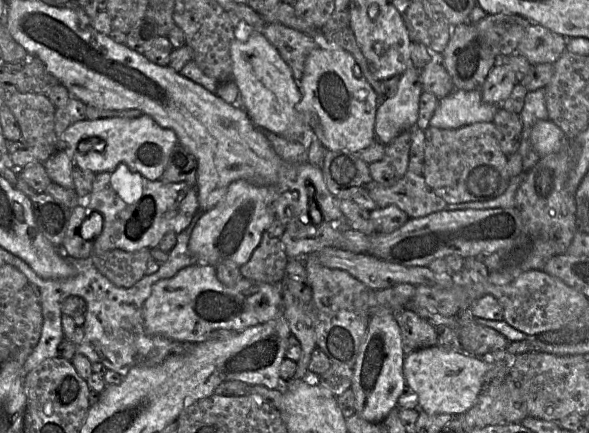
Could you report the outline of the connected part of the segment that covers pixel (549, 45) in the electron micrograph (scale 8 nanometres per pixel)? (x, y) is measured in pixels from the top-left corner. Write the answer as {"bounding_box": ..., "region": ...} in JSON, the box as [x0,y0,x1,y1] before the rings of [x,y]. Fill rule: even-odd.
{"bounding_box":[517,23,567,64],"region":[[[531,23],[517,51],[532,64],[554,64],[567,50],[567,38],[544,26]]]}

